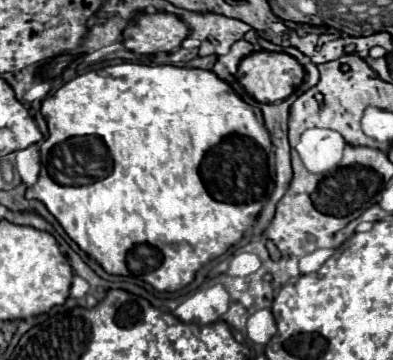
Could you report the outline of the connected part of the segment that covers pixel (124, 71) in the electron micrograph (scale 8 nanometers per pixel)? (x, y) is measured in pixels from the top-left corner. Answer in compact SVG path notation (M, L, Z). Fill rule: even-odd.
M110 64L98 70L90 70L74 80L66 82L60 90L42 100L42 116L48 124L48 140L40 146L42 170L34 186L26 190L26 198L40 200L50 214L60 222L64 232L94 258L108 274L114 276L132 276L142 282L148 282L160 292L176 292L188 286L194 280L194 274L212 258L222 256L230 246L242 240L246 228L260 214L272 184L272 142L266 126L254 116L252 106L248 106L236 92L220 80L210 70L198 68L178 68L178 66L144 66L144 64Z

